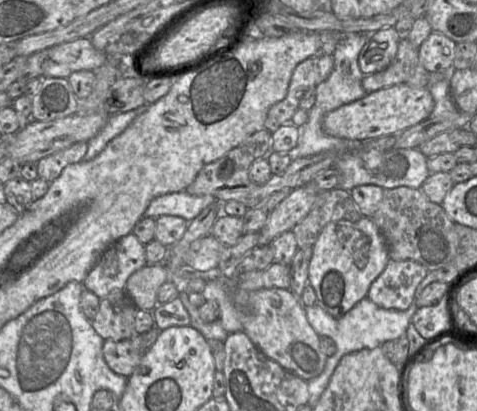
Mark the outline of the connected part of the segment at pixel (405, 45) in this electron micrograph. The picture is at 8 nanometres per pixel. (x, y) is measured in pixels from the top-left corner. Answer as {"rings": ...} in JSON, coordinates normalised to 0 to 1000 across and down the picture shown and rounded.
{"rings":[[[857,95],[836,100],[834,127],[824,151],[805,170],[763,185],[759,209],[769,226],[832,204],[897,212],[904,178],[878,146],[878,119]]]}

